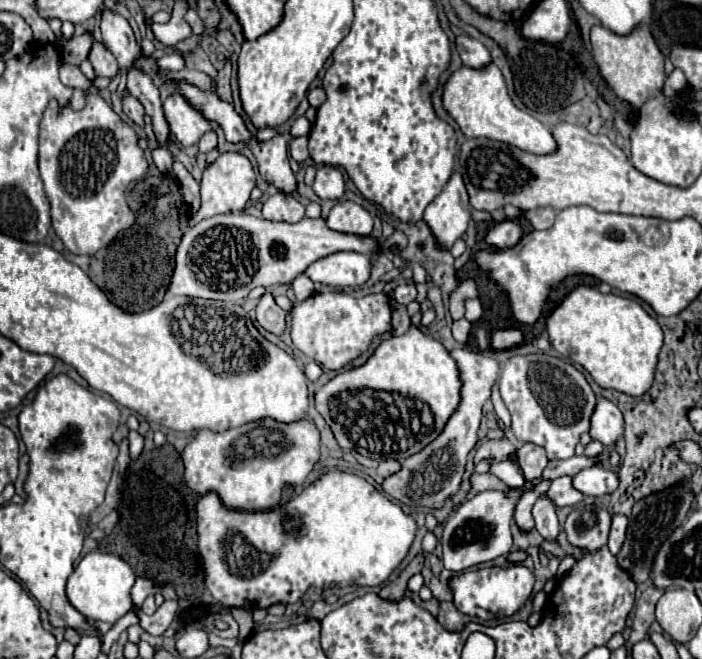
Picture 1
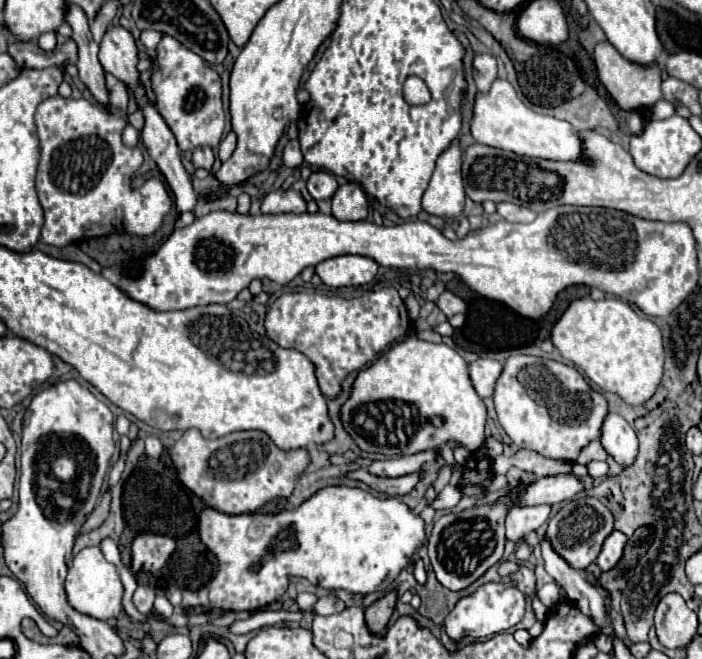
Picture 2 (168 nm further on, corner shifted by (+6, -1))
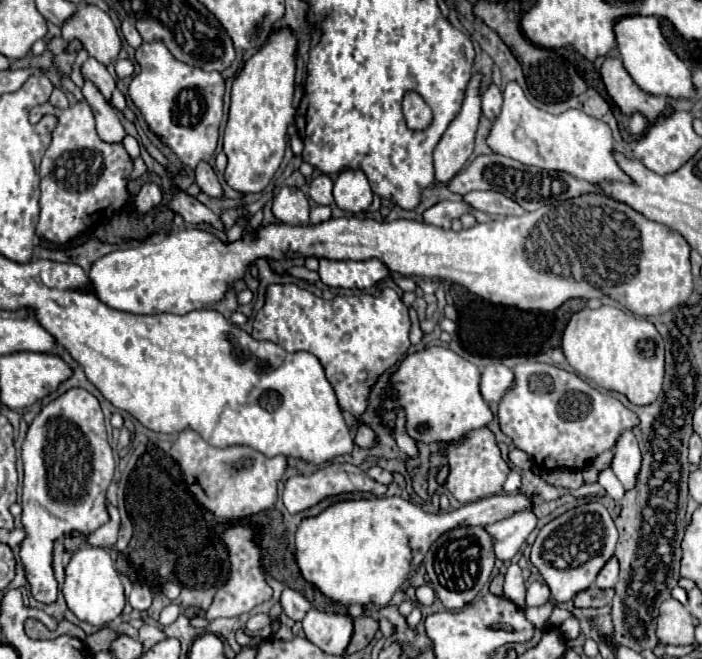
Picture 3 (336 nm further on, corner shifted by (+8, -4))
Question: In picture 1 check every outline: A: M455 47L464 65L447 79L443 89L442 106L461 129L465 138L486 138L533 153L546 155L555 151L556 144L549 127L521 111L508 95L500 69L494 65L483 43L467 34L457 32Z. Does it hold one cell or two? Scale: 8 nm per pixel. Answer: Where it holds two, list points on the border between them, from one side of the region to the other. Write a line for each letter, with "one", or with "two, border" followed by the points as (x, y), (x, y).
A: two, border (491, 62), (489, 61), (483, 66), (476, 68), (464, 65)

